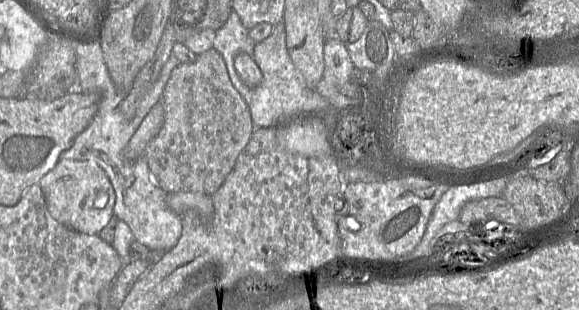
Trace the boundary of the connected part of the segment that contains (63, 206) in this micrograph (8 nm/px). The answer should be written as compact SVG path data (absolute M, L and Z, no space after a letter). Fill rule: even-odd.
M60 159L39 185L51 215L67 227L85 234L99 234L114 216L115 191L102 168L85 160Z

